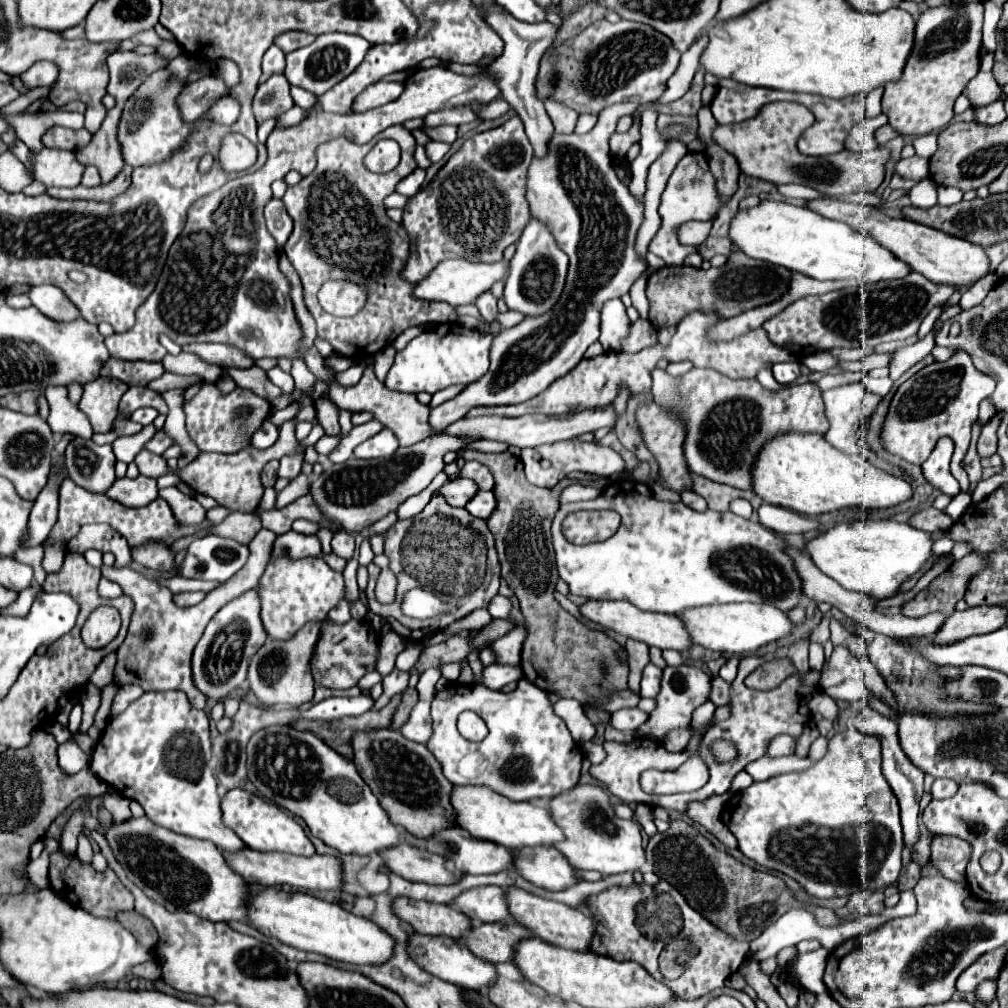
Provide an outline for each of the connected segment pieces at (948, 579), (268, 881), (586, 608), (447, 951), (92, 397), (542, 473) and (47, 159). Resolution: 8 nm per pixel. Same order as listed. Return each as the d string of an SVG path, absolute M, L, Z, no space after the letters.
M967 554L957 560L949 570L949 576L937 576L925 590L901 606L903 616L919 618L929 612L953 614L955 604L963 598L967 584L973 574L985 566L985 560L979 554Z
M245 848L245 852L237 852L237 856L225 856L225 862L249 884L249 886L275 886L289 884L299 890L337 890L343 884L343 870L337 858L313 854L311 858L293 856L287 852L257 852L253 848Z
M589 600L589 602L579 606L579 612L587 620L591 620L591 622L595 622L599 626L609 628L609 630L613 630L617 634L623 634L627 638L645 642L647 646L657 646L661 650L671 648L671 650L679 650L679 652L683 652L683 650L687 650L691 646L689 634L683 628L683 624L681 624L681 620L677 616L645 612L645 610L639 610L637 606L633 606L629 602L623 602L623 600L619 600L619 602L613 602L613 600Z
M413 932L413 936L409 936L409 958L413 958L429 974L461 988L487 990L495 982L495 966L491 962L473 956L465 946L445 936L421 936L419 932Z
M99 378L89 384L85 384L83 398L79 402L79 408L87 414L93 432L109 432L111 422L117 416L119 400L125 394L129 386L115 378Z
M577 438L573 440L563 440L557 444L541 444L535 448L523 448L521 450L521 460L525 464L525 476L533 486L549 486L553 488L557 482L561 482L567 474L571 472L587 472L587 474L595 474L595 476L611 476L615 472L625 470L625 462L623 458L607 448L601 446L597 442L581 442Z
M43 148L31 152L31 166L35 180L49 186L79 186L85 166L75 158L75 152L69 150L51 150Z

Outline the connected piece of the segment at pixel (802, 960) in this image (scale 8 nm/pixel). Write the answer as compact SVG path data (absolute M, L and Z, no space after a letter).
M825 948L807 952L807 954L799 954L797 960L793 962L793 966L789 966L789 974L793 974L793 978L805 990L809 990L813 994L821 994L827 990L823 980L821 980L827 956L829 956L829 952Z

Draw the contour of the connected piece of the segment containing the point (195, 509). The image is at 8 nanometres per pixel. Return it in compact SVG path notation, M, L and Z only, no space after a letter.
M161 488L159 496L167 500L173 514L177 516L177 524L201 524L205 520L205 508L193 498L183 494L179 488Z

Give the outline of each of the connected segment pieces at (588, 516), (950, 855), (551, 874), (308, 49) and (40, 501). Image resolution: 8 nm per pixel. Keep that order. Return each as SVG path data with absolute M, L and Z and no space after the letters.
M581 510L571 512L563 520L563 534L573 544L601 542L619 528L619 516L613 510Z
M935 836L931 854L935 868L949 880L965 880L965 868L971 856L971 844L957 836Z
M553 846L521 848L521 852L513 852L513 862L515 870L539 888L565 890L579 882L571 864Z
M321 34L315 38L313 44L287 54L285 76L291 86L299 86L313 92L315 96L321 96L323 92L331 90L337 82L347 78L363 62L369 48L371 44L355 34Z
M49 478L47 486L39 492L31 518L29 518L29 532L27 532L27 546L39 546L47 540L53 524L57 522L57 506L59 506L59 486L61 480Z

